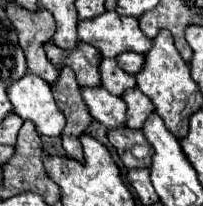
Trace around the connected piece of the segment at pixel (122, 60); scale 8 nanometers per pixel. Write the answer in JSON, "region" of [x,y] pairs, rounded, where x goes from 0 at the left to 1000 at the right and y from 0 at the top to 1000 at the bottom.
{"region":[[[616,252],[616,262],[586,262],[576,282],[576,311],[635,350],[635,359],[675,359],[675,340],[704,330],[704,262],[655,262],[655,252]]]}

